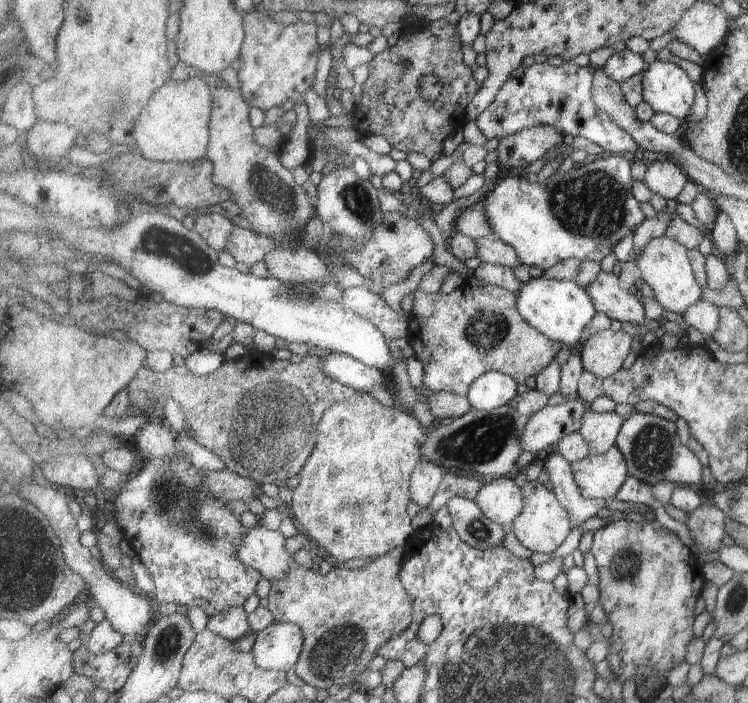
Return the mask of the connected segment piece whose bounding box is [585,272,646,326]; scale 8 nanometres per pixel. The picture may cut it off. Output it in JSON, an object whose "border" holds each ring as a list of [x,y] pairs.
{"border":[[[602,272],[585,288],[596,302],[597,311],[605,313],[609,319],[638,326],[645,322],[645,306],[640,299],[642,290],[631,292],[621,288],[621,280],[613,272]]]}

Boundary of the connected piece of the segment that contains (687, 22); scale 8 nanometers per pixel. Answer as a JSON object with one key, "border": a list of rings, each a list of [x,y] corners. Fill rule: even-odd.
{"border":[[[710,1],[697,2],[671,30],[672,35],[700,54],[710,57],[730,34],[731,18],[721,6],[715,6]]]}

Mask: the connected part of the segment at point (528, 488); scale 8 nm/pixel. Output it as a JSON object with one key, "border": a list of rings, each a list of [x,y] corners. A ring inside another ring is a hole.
{"border":[[[528,482],[522,492],[526,501],[525,509],[522,516],[513,522],[510,529],[529,550],[546,554],[555,552],[561,544],[565,544],[565,540],[571,534],[571,529],[574,528],[568,510],[561,505],[556,493],[545,488],[541,482]]]}

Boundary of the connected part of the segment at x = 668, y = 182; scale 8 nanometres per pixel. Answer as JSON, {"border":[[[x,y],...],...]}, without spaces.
{"border":[[[659,160],[651,164],[646,170],[643,180],[645,186],[661,197],[677,200],[690,182],[689,176],[683,168],[671,160]]]}

